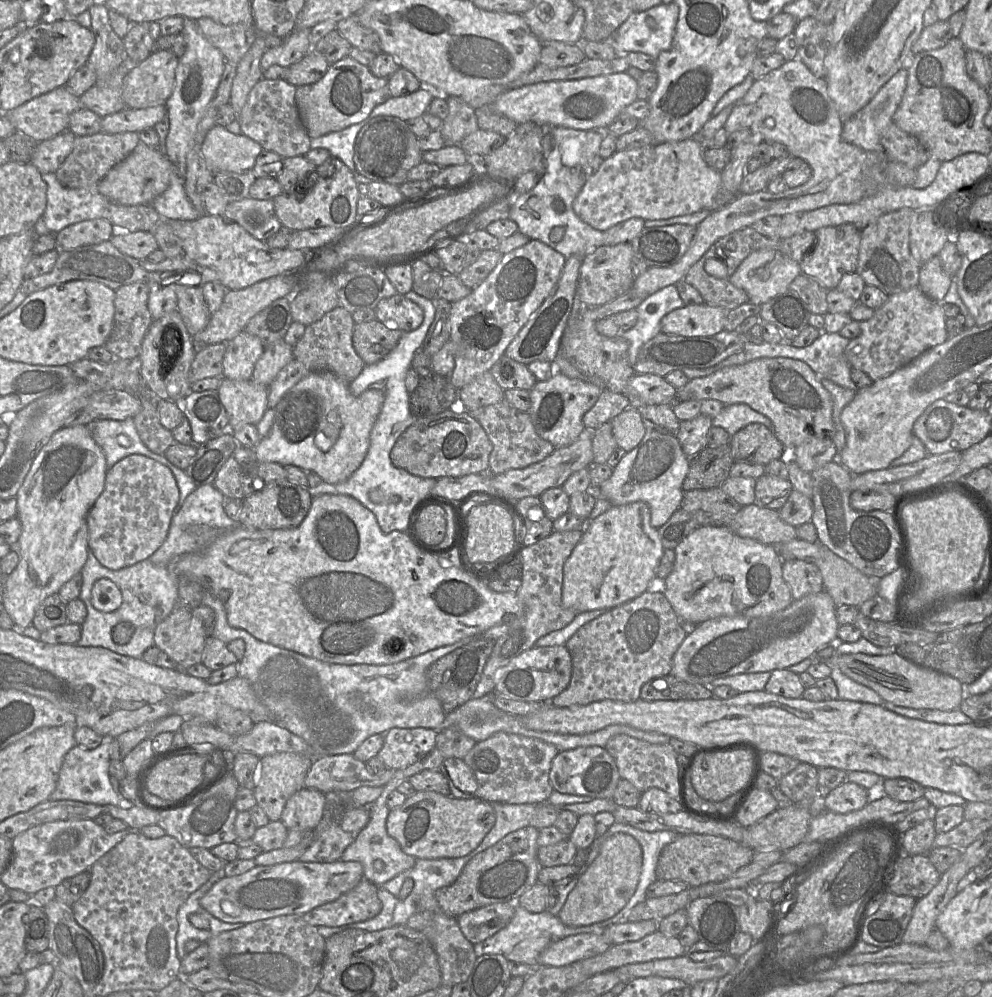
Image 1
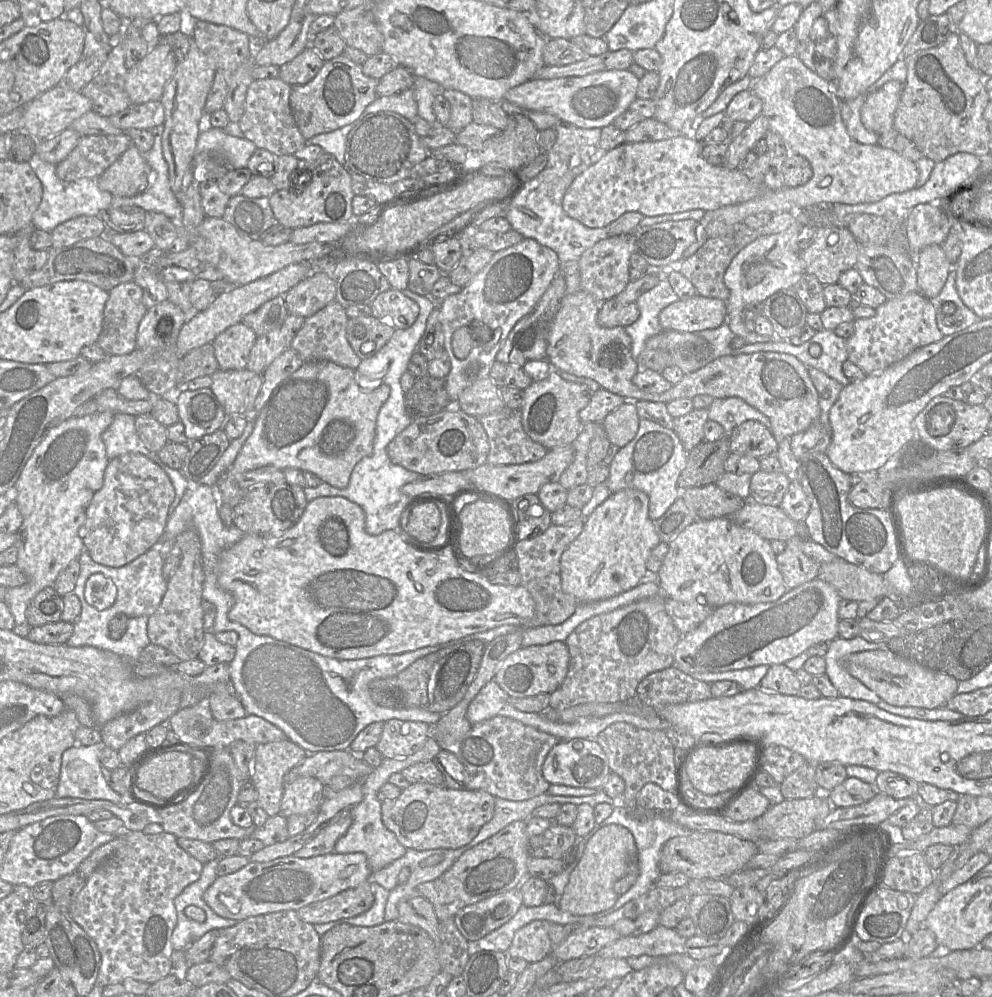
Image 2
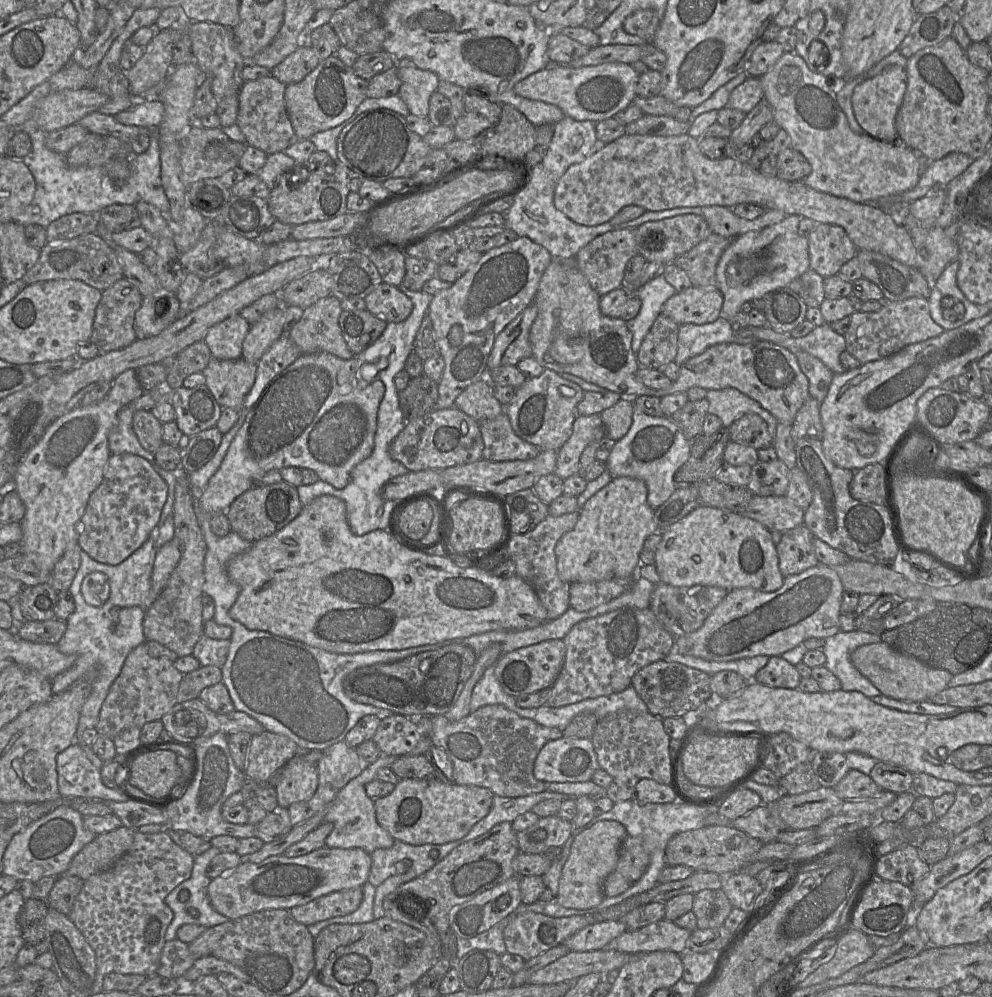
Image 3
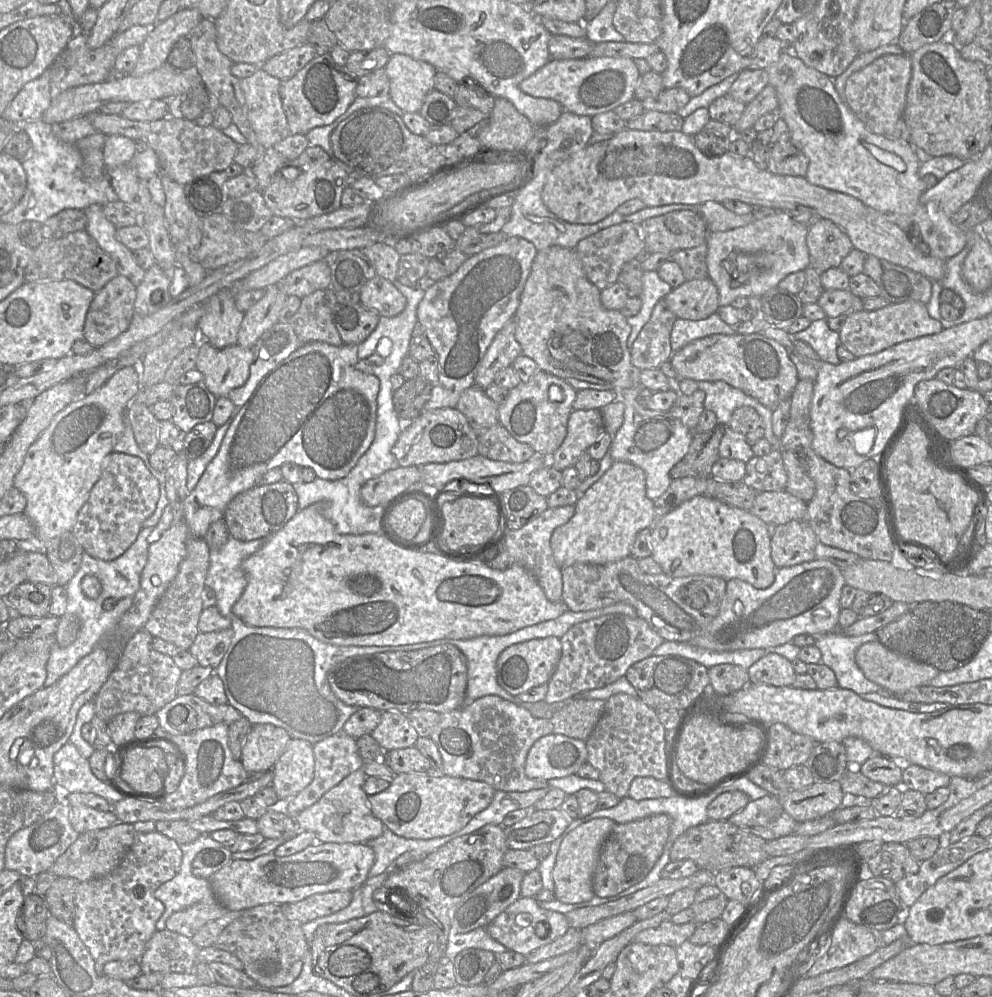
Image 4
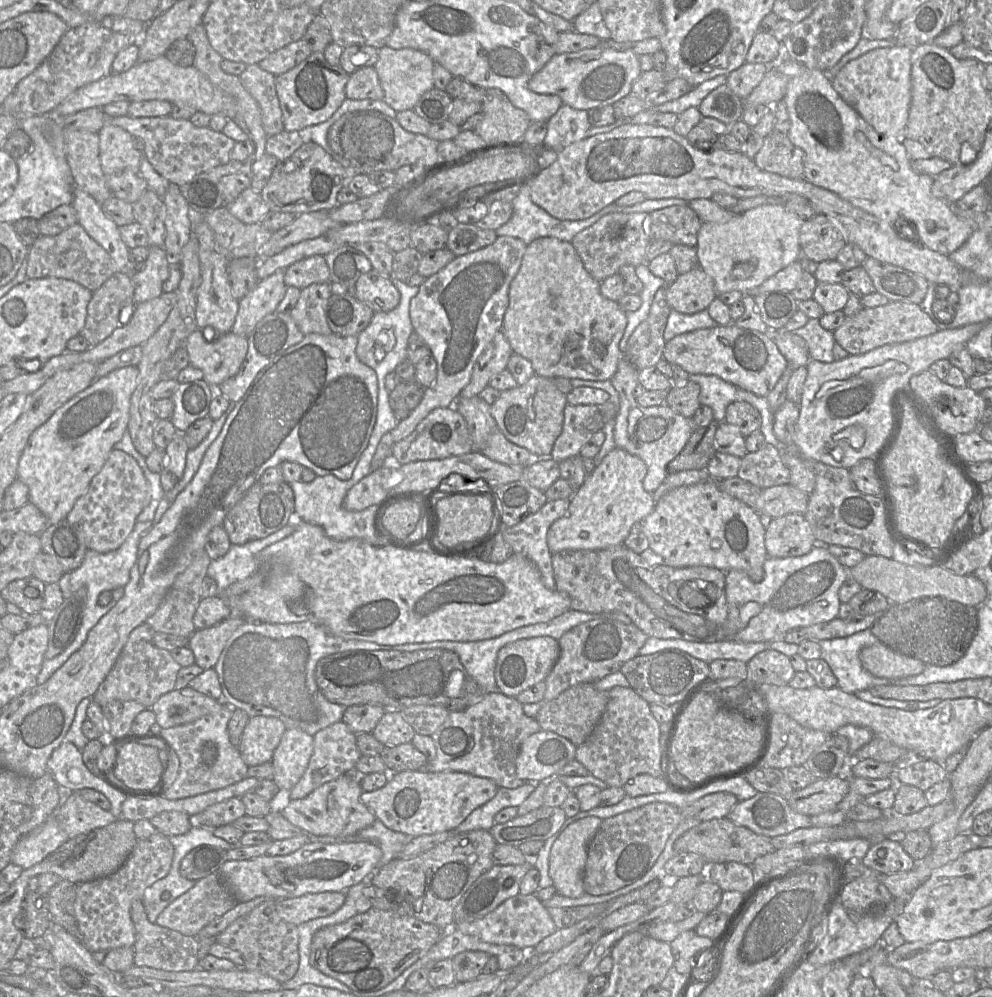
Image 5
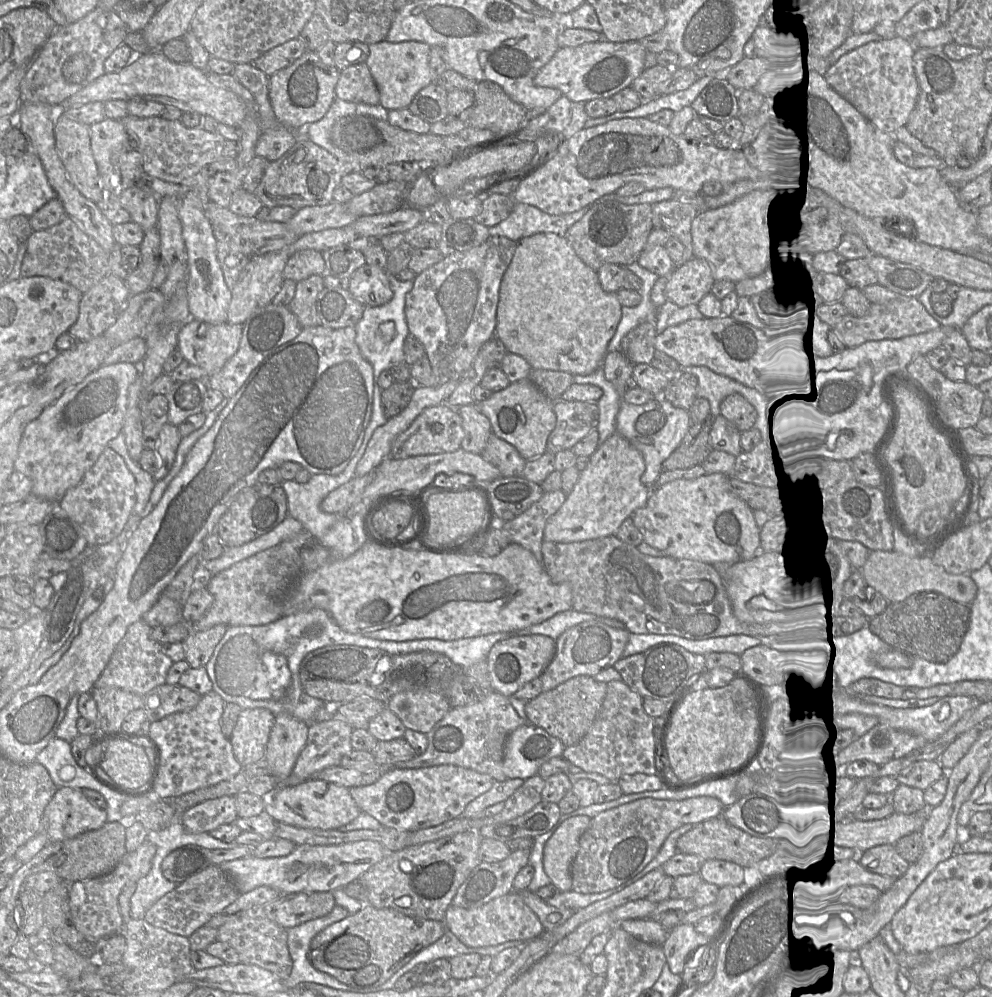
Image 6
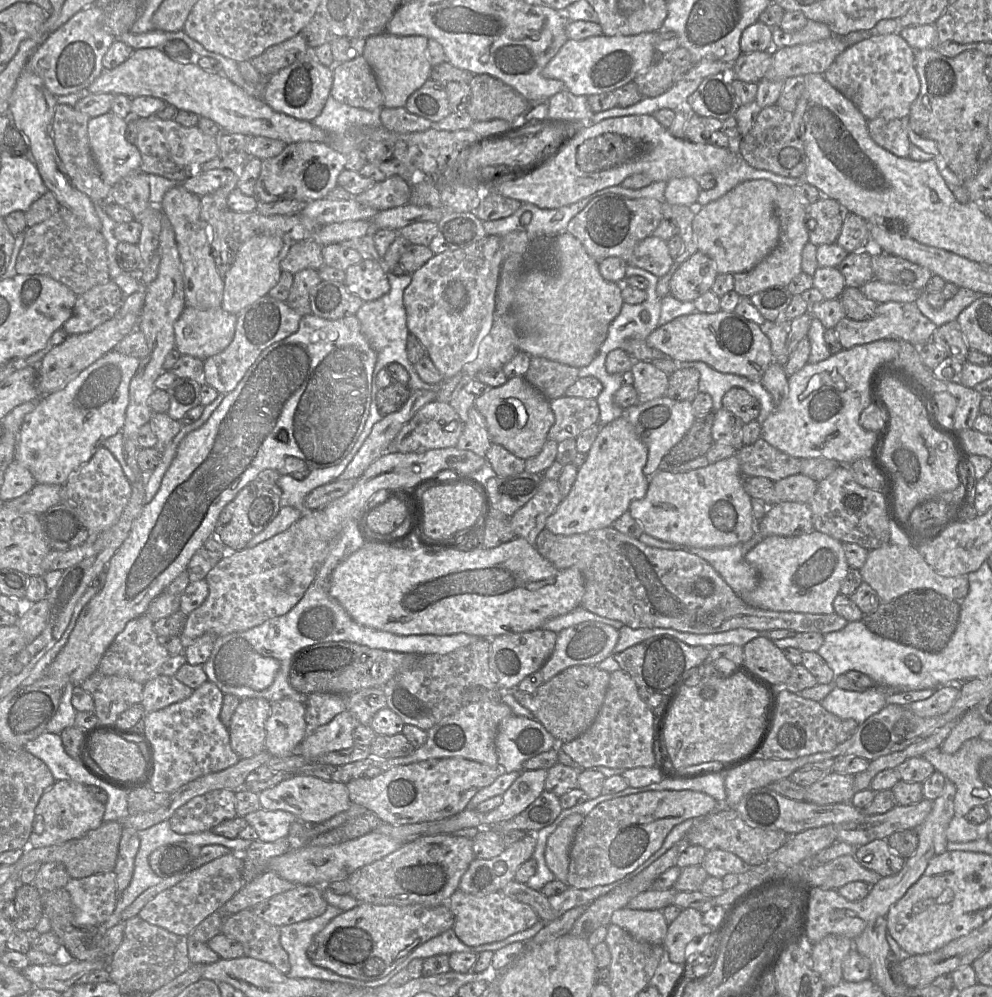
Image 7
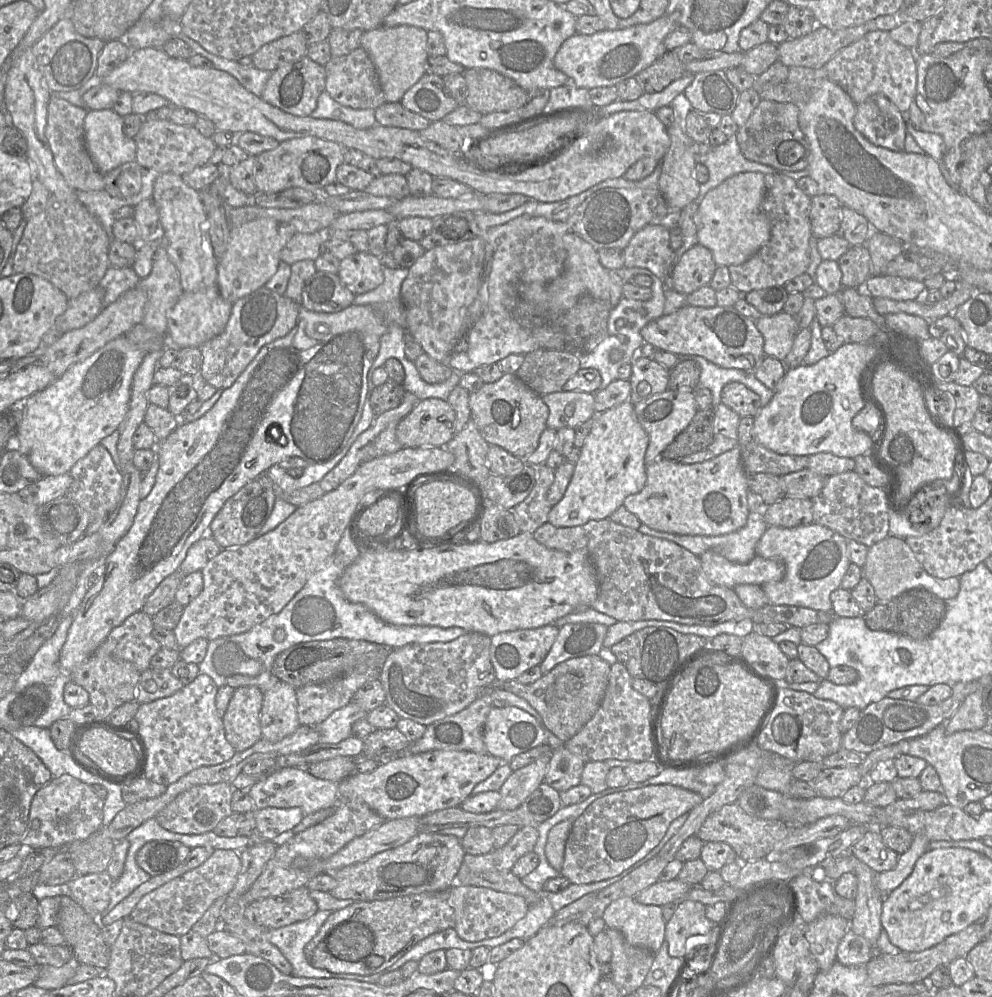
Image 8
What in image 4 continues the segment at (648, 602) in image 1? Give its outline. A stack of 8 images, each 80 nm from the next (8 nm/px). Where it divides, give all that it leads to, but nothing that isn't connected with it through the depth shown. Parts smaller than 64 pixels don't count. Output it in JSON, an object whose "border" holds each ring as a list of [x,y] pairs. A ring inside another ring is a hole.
{"border":[[[608,614],[574,625],[560,638],[560,641],[562,644],[561,657],[548,681],[549,689],[544,699],[549,704],[567,702],[586,691],[613,683],[625,676],[631,665],[653,655],[654,650],[665,640],[641,617],[631,618],[623,614]]]}

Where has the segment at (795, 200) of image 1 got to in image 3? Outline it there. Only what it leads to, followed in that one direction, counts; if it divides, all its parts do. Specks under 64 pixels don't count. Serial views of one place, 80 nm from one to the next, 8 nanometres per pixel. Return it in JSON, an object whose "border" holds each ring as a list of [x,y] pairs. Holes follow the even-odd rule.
{"border":[[[784,52],[773,67],[760,77],[764,99],[772,108],[773,121],[785,130],[791,140],[791,148],[801,153],[811,166],[811,173],[803,179],[806,186],[826,194],[867,204],[882,198],[902,194],[913,189],[920,179],[917,151],[900,141],[886,142],[863,133],[857,134],[849,126],[846,115],[838,104],[830,79],[813,72],[806,62],[794,52]]]}

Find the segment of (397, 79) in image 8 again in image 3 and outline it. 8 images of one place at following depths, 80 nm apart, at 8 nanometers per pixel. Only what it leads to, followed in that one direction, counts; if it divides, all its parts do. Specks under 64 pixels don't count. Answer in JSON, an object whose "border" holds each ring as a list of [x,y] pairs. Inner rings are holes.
{"border":[[[414,65],[397,67],[401,87],[398,95],[407,105],[410,114],[427,117],[429,99],[437,91],[439,78],[431,71],[422,70]]]}

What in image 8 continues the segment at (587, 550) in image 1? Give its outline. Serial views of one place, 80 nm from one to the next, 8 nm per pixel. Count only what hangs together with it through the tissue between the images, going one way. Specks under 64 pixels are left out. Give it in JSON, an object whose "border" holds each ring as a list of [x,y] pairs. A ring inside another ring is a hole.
{"border":[[[626,400],[602,412],[594,412],[591,418],[593,424],[580,448],[580,457],[575,464],[573,476],[562,499],[553,505],[548,513],[548,523],[555,527],[574,527],[592,520],[608,518],[623,505],[627,496],[640,492],[647,481],[645,453],[648,446],[648,435],[637,419],[634,404]]]}

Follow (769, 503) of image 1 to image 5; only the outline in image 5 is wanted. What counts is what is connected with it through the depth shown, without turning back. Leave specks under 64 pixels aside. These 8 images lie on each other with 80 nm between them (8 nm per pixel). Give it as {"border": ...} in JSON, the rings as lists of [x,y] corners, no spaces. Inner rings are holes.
{"border":[[[769,443],[741,458],[737,477],[761,489],[790,484],[790,471],[779,449]]]}

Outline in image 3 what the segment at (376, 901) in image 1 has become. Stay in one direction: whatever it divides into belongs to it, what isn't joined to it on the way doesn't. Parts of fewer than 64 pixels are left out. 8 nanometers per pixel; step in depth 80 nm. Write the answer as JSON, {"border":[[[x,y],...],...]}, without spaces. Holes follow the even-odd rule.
{"border":[[[362,888],[337,891],[306,904],[292,907],[289,909],[289,913],[297,922],[309,926],[354,912],[360,906],[362,899]]]}

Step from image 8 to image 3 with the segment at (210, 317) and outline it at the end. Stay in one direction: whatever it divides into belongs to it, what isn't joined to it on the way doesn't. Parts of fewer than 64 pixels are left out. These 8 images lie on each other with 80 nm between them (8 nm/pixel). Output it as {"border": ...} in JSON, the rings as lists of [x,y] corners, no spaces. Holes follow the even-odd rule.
{"border":[[[212,357],[201,373],[206,379],[205,385],[221,407],[240,410],[255,383],[256,367],[256,364],[252,364],[242,357],[235,360],[219,360]]]}

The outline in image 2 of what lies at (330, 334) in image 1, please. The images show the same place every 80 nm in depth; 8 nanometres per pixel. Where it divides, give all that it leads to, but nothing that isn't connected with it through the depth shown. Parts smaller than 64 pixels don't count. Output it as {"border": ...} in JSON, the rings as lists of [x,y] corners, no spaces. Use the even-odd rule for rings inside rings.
{"border":[[[336,300],[311,316],[304,318],[301,328],[291,340],[290,347],[305,362],[331,361],[342,367],[357,369],[360,359],[352,349],[346,335],[348,317],[345,308]]]}

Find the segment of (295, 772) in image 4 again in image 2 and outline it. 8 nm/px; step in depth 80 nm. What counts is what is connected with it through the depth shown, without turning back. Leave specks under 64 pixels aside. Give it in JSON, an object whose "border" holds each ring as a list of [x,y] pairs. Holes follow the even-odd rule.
{"border":[[[300,776],[292,781],[287,781],[284,786],[283,797],[281,800],[280,813],[284,817],[293,814],[307,814],[317,812],[325,798],[325,786],[314,777]]]}

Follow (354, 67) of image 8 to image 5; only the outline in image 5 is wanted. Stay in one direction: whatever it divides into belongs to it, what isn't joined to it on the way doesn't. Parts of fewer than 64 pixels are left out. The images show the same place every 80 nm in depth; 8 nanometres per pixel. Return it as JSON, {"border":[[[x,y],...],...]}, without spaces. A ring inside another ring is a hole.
{"border":[[[373,66],[360,68],[349,75],[345,95],[355,100],[383,100],[384,91]]]}

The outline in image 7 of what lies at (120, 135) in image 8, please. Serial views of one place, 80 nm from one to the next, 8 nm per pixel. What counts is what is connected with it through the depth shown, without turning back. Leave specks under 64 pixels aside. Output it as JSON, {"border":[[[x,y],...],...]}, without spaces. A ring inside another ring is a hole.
{"border":[[[109,111],[90,118],[88,138],[103,181],[115,185],[123,177],[140,169],[139,149],[126,139],[127,119]]]}

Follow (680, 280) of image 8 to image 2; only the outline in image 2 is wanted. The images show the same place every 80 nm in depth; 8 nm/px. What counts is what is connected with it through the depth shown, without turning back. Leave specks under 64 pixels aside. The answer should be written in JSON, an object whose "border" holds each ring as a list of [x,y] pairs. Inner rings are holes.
{"border":[[[696,294],[665,307],[660,312],[659,322],[662,331],[696,333],[726,323],[726,312],[724,301]]]}

